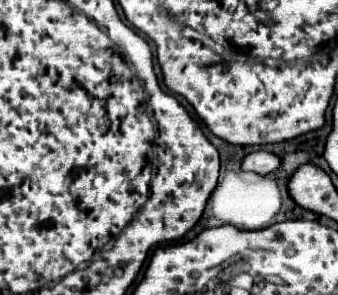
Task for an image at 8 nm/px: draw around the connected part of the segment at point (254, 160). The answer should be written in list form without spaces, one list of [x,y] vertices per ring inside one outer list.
[[[254,151],[248,153],[242,161],[242,169],[244,171],[254,171],[258,175],[268,175],[272,171],[276,171],[280,167],[280,157],[270,153],[270,151]]]

